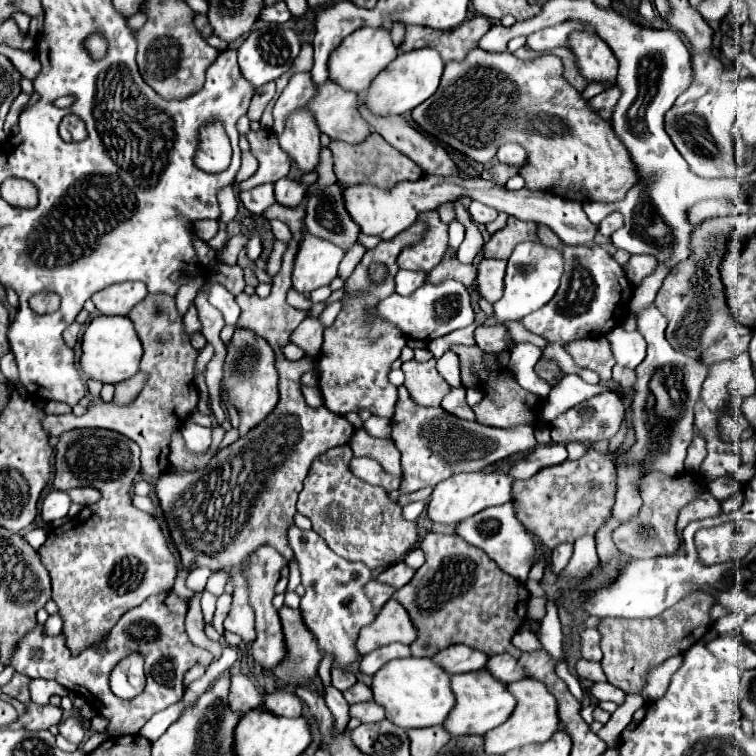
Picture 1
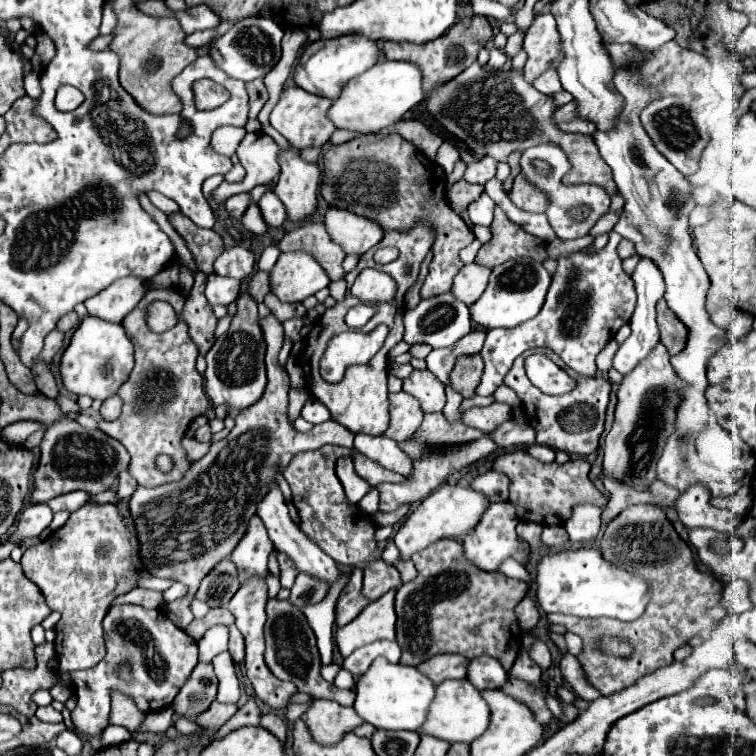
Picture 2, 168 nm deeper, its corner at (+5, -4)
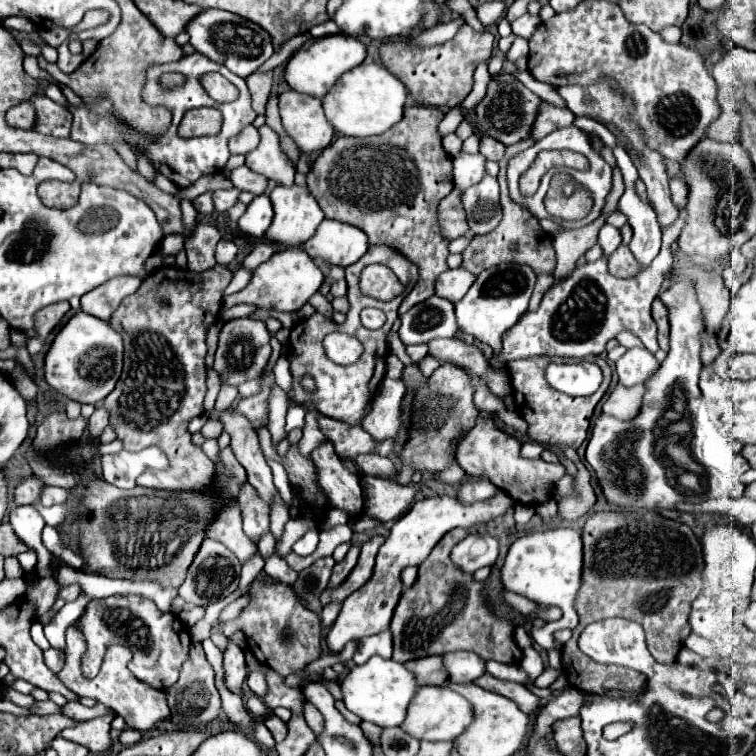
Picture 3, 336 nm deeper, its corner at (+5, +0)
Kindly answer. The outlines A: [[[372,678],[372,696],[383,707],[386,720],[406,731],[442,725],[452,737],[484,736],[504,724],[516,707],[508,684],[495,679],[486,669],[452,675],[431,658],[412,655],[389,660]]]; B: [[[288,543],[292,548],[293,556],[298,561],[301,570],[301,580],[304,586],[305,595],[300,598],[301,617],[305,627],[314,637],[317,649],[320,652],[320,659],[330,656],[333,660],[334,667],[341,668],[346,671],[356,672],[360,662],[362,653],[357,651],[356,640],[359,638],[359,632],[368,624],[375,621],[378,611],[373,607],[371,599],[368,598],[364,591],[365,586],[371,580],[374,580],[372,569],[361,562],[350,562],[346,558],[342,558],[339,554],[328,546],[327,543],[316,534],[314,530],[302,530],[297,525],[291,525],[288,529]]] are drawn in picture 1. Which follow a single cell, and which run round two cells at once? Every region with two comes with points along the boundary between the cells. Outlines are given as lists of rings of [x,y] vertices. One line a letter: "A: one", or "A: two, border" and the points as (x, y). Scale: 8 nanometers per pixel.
A: two, border (452, 675), (450, 677), (450, 687), (454, 693), (454, 705), (442, 725)
B: one

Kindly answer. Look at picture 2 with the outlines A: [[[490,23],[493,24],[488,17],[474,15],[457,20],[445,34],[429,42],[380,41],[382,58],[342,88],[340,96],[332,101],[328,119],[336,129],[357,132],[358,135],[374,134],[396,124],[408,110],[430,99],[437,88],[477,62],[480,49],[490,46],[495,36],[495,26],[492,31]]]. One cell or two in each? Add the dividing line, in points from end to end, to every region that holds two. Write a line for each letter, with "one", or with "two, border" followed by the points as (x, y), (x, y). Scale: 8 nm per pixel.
A: two, border (382, 58), (408, 60), (414, 63), (421, 72), (421, 86), (424, 90), (425, 100)

